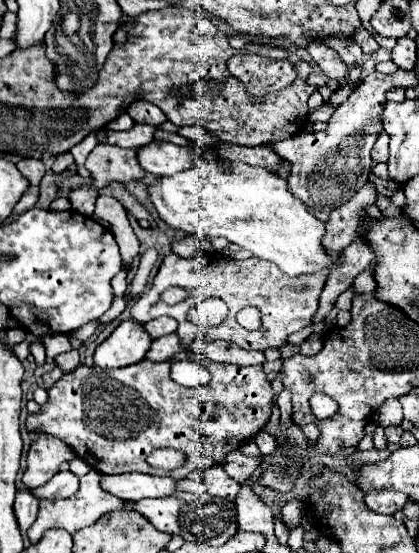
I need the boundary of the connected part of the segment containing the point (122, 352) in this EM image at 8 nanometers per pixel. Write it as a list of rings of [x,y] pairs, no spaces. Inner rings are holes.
[[[122,321],[114,333],[96,347],[94,365],[100,369],[118,369],[142,361],[152,345],[152,337],[136,321]]]

